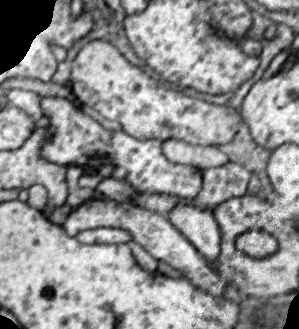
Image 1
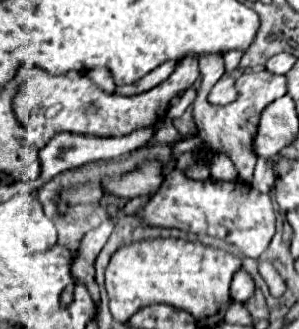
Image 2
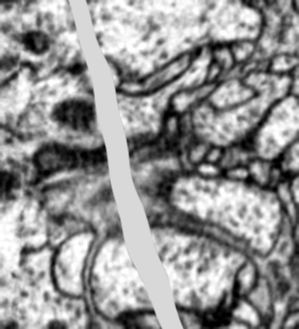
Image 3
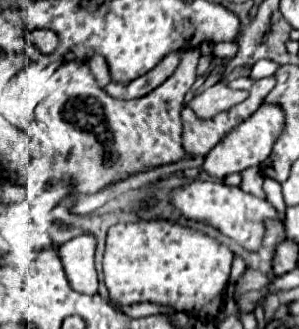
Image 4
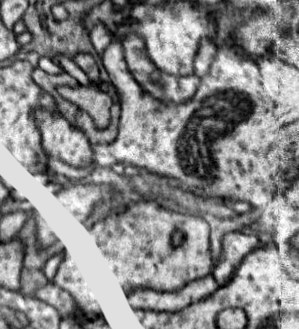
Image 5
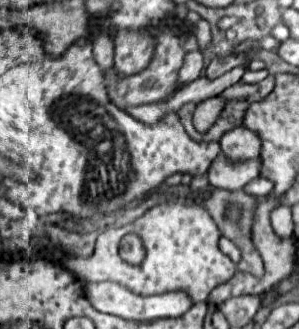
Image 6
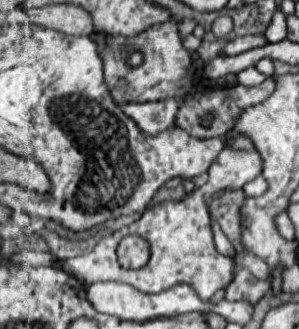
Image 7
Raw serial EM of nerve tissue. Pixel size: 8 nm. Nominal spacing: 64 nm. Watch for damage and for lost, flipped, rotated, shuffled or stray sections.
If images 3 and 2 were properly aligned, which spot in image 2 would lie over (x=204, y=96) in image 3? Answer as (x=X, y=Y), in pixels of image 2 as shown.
(x=194, y=98)

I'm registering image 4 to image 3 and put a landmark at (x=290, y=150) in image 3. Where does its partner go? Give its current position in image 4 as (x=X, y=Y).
(x=278, y=153)

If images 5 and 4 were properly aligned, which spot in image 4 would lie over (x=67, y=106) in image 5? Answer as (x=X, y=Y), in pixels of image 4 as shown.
(x=237, y=111)

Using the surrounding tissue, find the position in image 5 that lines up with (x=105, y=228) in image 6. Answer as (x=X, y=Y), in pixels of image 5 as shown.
(x=203, y=220)

